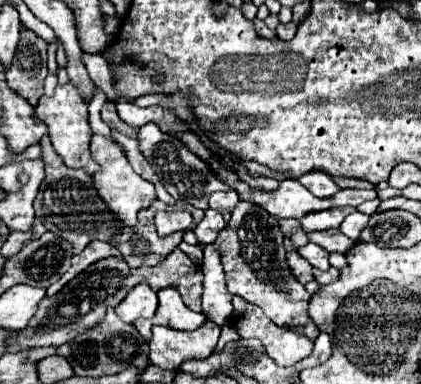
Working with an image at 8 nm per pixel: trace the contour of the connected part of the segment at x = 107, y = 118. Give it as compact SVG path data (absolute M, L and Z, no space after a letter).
M110 100L106 101L101 109L101 118L110 128L122 132L124 136L136 136L136 130L134 130L132 126L124 124L124 122L118 118L118 114L116 114L116 104L114 102Z

